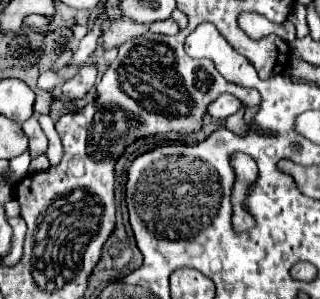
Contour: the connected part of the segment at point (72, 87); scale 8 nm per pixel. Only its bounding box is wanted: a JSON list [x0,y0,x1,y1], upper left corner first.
[63,64,97,98]

